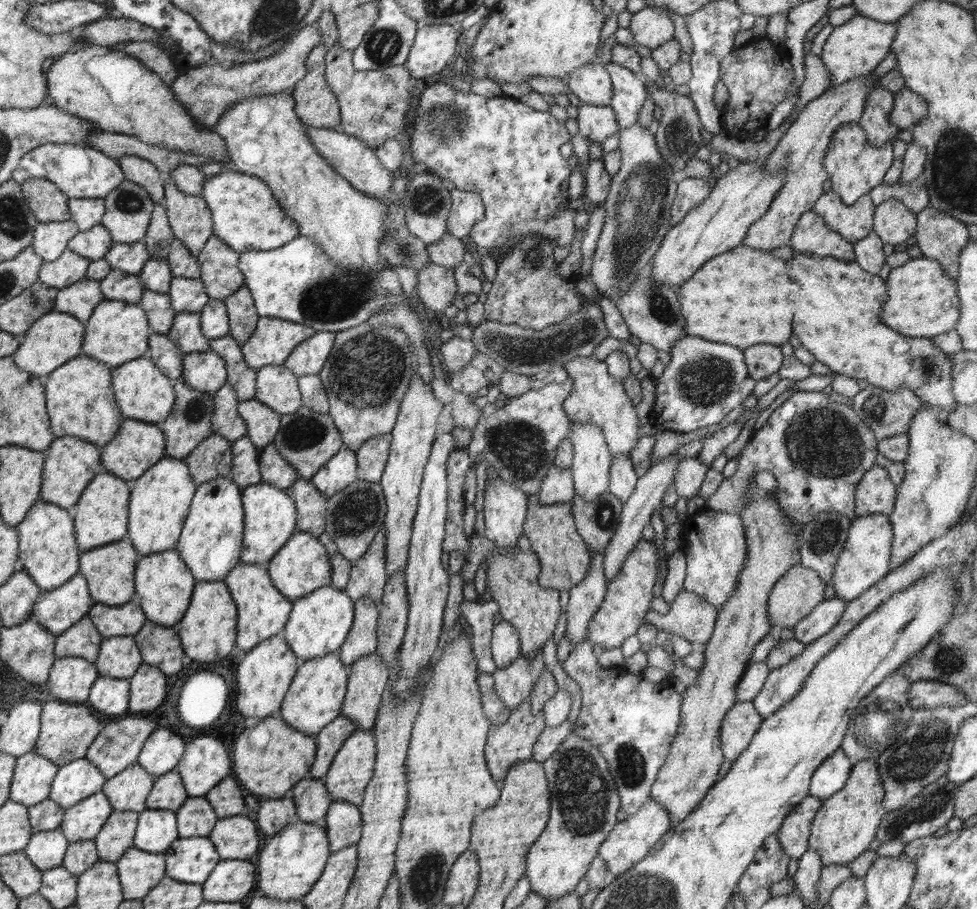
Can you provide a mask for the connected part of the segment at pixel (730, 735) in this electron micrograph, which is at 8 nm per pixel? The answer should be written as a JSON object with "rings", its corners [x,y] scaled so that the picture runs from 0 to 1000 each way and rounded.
{"rings":[[[753,772],[743,782],[737,804],[737,821],[742,836],[751,838],[770,816],[781,791],[768,772]]]}

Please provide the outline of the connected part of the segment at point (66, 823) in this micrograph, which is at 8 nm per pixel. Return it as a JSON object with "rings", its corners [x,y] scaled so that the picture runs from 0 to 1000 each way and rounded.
{"rings":[[[105,870],[67,890],[60,909],[68,925],[79,926],[84,924],[97,925],[104,908],[111,902],[116,892],[112,879]]]}

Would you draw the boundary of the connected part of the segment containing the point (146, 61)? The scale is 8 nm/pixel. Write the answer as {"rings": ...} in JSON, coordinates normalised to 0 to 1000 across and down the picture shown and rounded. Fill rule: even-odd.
{"rings":[[[133,45],[123,52],[127,58],[140,64],[149,75],[162,81],[169,94],[175,95],[182,86],[182,75],[175,62],[156,45]]]}

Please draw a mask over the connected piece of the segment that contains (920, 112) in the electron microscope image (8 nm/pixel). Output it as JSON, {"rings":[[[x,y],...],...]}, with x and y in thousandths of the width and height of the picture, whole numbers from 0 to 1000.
{"rings":[[[926,96],[921,101],[914,102],[914,106],[915,121],[911,123],[911,135],[920,142],[931,141],[950,127],[950,113],[942,103]]]}

